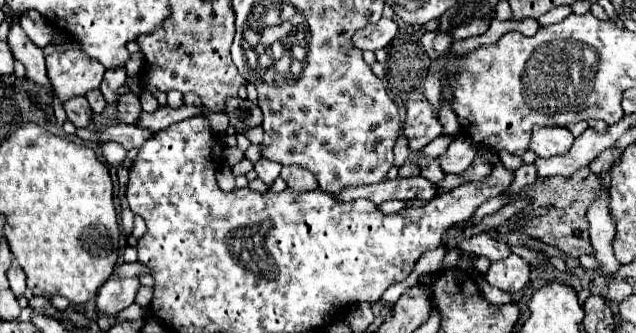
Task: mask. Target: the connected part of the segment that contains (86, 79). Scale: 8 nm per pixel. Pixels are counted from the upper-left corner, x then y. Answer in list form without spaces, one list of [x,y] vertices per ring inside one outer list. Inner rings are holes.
[[[83,50],[47,54],[47,76],[61,102],[99,88],[103,74],[105,66],[83,54]]]

